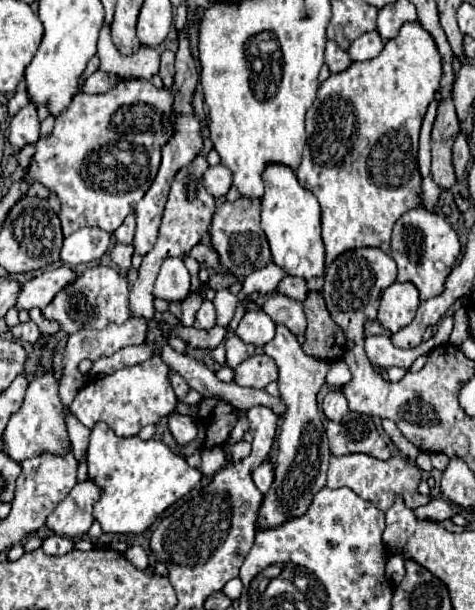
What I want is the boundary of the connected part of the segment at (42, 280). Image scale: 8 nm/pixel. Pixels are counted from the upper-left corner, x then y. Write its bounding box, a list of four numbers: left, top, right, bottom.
[16,266,78,310]

